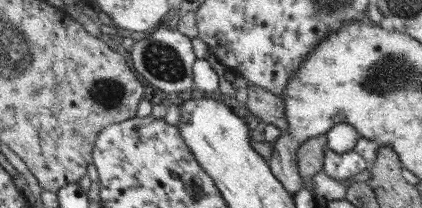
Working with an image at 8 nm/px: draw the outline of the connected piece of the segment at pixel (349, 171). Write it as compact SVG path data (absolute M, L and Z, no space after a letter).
M329 147L325 153L324 172L333 179L347 180L369 167L368 159L359 151L341 154Z

